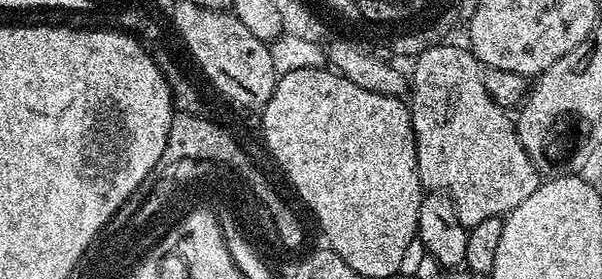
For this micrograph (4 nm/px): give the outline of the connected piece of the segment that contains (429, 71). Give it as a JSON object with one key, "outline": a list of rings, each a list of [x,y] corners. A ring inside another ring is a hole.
{"outline":[[[454,44],[431,46],[415,58],[416,66],[412,73],[410,71],[410,108],[421,186],[428,191],[445,193],[454,203],[460,222],[471,227],[482,223],[482,219],[512,213],[518,203],[534,195],[542,183],[542,177],[536,172],[534,163],[518,139],[513,118],[487,93],[483,83],[484,70],[472,56],[471,48]]]}

